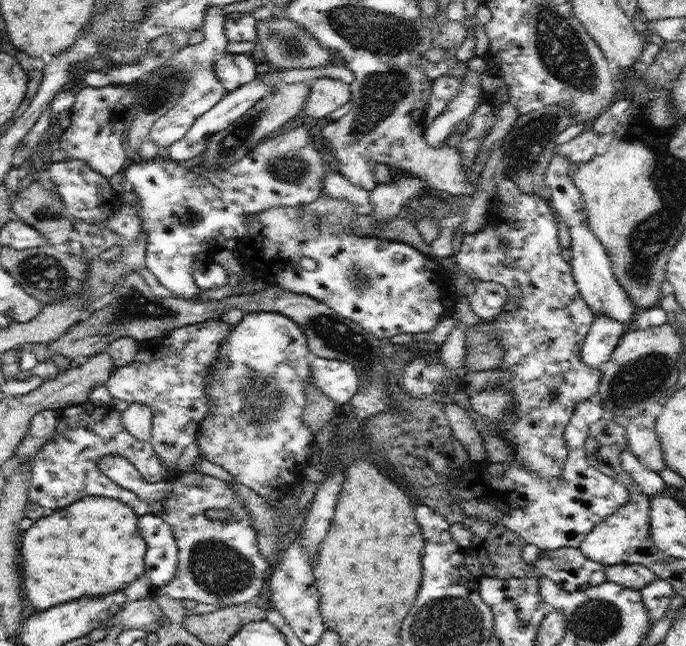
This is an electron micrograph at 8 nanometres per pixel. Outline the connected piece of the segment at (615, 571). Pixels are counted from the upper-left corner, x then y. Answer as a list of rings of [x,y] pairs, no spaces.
[[[626,563],[606,565],[606,577],[608,582],[614,582],[634,590],[642,590],[658,578],[653,570],[642,564]]]

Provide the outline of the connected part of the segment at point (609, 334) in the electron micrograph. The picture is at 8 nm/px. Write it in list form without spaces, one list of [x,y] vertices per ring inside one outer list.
[[[595,314],[580,357],[591,368],[602,369],[624,334],[624,323],[603,314]]]

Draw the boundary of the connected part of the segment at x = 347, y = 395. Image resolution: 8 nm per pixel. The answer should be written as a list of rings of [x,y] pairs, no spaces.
[[[317,357],[311,369],[311,379],[328,395],[337,409],[342,412],[348,408],[348,402],[356,394],[360,383],[356,366],[344,360]]]

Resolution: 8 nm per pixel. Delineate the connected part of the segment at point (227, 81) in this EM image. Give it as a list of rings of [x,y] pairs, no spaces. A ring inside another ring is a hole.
[[[228,53],[216,62],[215,73],[229,93],[256,79],[256,66],[251,54]]]

